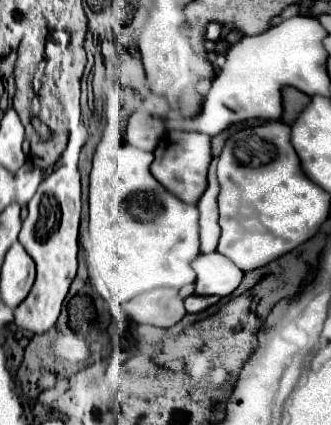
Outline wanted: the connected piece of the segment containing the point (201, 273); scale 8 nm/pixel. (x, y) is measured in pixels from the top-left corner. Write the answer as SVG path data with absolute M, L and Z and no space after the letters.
M217 252L199 254L199 258L193 262L193 270L197 274L195 294L201 296L229 296L243 280L243 272L229 262L229 258Z

